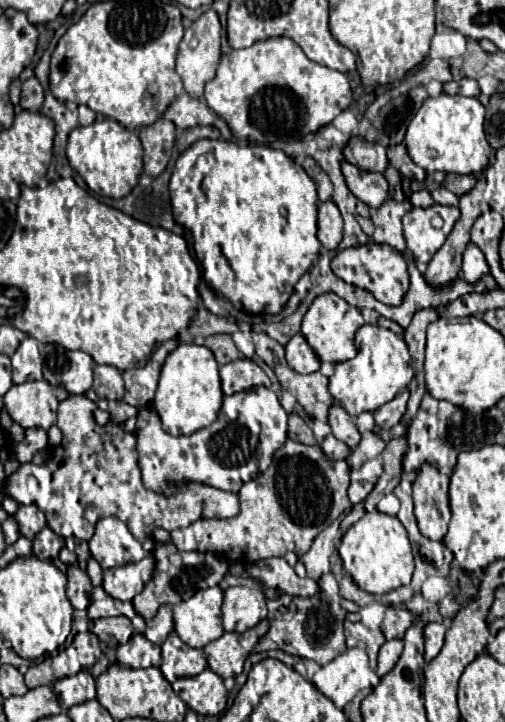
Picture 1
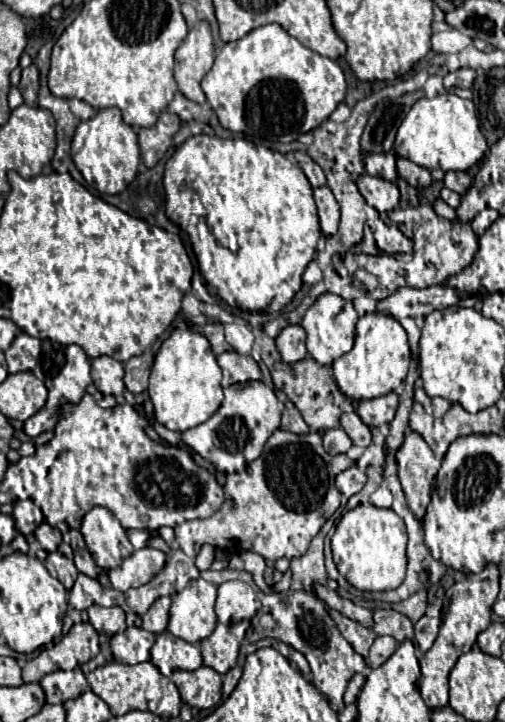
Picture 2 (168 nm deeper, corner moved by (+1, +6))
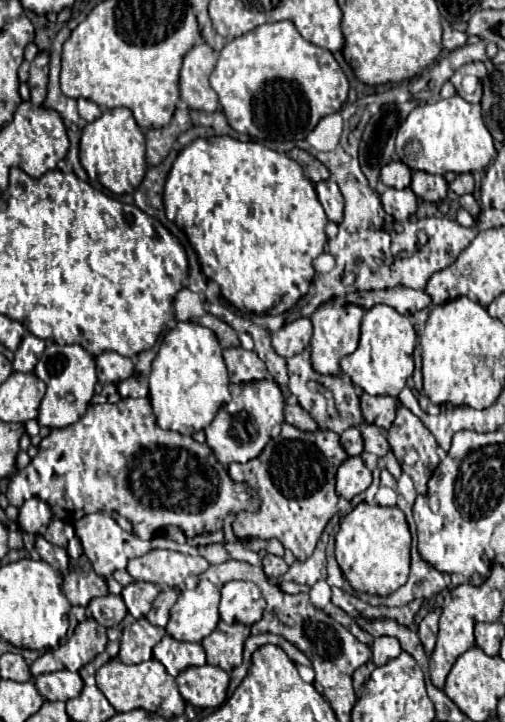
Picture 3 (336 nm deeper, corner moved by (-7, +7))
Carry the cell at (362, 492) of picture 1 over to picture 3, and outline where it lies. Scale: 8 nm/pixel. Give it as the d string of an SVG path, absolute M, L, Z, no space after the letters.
M348 457L338 467L338 473L336 473L336 493L338 493L338 497L344 497L344 499L350 501L354 495L368 489L370 483L372 483L372 473L364 465L362 457Z

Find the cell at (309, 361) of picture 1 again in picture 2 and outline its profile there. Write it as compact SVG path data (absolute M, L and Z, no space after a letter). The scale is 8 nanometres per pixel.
M286 326L276 336L276 346L284 362L300 362L308 356L306 332L302 330L302 326Z

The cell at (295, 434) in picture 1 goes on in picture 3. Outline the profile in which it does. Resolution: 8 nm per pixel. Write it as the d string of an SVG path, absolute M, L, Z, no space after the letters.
M292 397L286 401L286 407L284 407L284 417L286 417L286 423L302 429L302 431L314 431L316 429L316 423L314 419L298 405L298 401L294 401Z

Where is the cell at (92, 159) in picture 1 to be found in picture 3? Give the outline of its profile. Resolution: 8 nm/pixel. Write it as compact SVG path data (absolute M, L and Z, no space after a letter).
M128 107L106 109L102 117L88 123L82 131L79 145L79 159L90 179L100 181L106 189L116 195L134 193L146 173L144 133L136 125Z

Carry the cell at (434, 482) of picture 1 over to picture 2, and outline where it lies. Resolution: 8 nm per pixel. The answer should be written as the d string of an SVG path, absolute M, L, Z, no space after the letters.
M412 430L406 432L404 444L396 454L396 462L406 502L412 514L422 520L432 500L432 482L440 470L440 462L436 460L430 446L426 446L422 436L414 434Z

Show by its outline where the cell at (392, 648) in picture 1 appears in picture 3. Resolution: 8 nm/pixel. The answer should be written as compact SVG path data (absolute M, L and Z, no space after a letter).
M378 637L372 643L372 663L374 665L384 665L390 659L398 657L402 653L400 649L400 641L396 637Z

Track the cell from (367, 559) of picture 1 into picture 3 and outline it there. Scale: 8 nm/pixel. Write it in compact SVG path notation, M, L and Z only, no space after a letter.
M360 503L340 521L340 531L336 535L336 559L354 591L384 597L400 589L408 579L410 543L409 526L398 507Z

